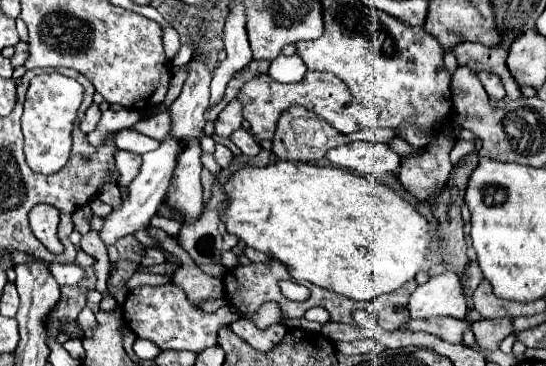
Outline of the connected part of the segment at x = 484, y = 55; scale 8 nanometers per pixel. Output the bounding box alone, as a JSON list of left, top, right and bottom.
[453,41,521,101]

